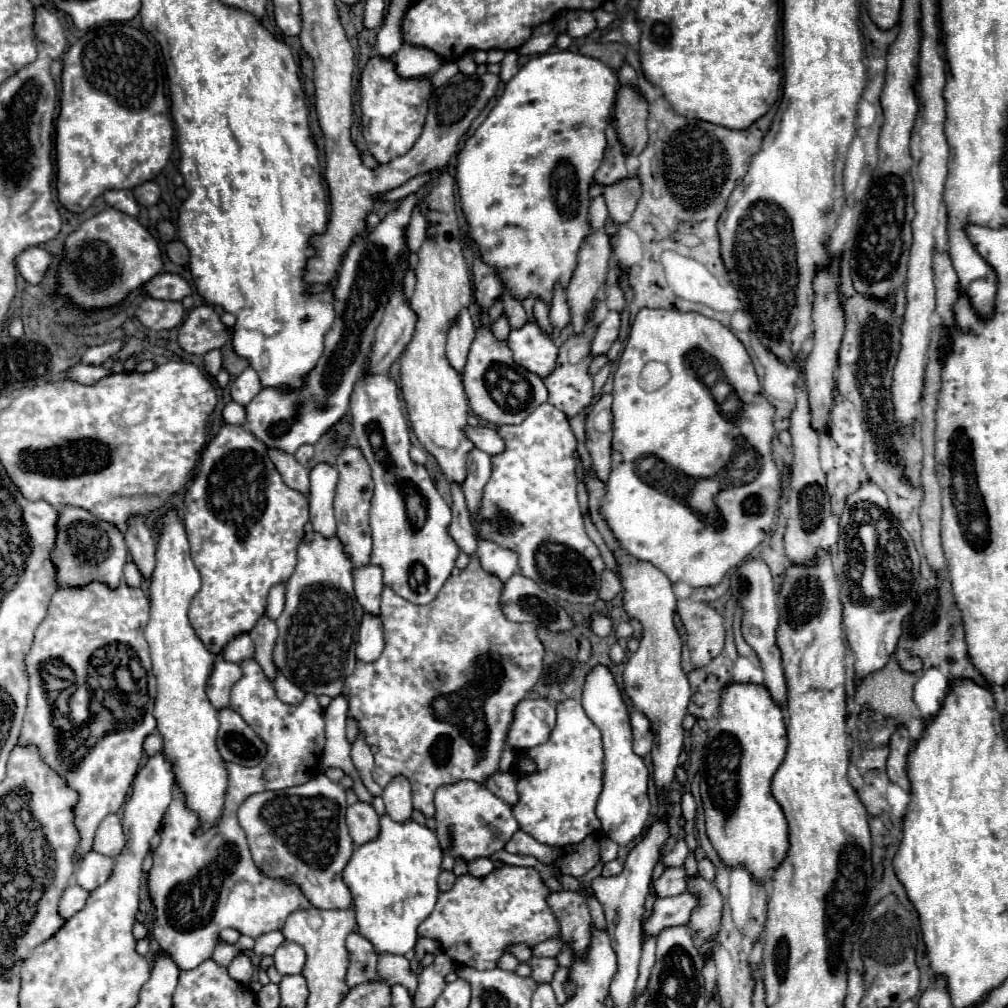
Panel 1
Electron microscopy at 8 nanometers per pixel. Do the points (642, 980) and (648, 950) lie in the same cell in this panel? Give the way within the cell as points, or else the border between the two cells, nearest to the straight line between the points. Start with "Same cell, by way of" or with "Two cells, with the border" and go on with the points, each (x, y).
Same cell, by way of (644, 965)

